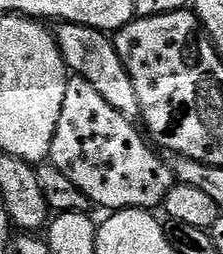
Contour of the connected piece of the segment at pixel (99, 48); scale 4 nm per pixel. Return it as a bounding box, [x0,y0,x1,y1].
[55,22,140,119]

